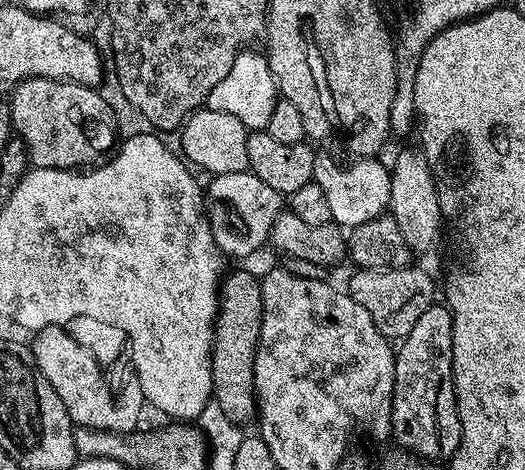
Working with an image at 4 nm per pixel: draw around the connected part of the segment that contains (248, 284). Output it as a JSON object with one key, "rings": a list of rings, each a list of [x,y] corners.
{"rings":[[[235,269],[224,276],[219,287],[219,314],[215,316],[215,334],[211,344],[211,392],[214,404],[229,415],[233,424],[243,427],[246,421],[254,422],[257,417],[255,407],[255,352],[259,346],[261,335],[261,315],[263,314],[263,300],[261,299],[262,280],[254,277],[247,269]]]}

